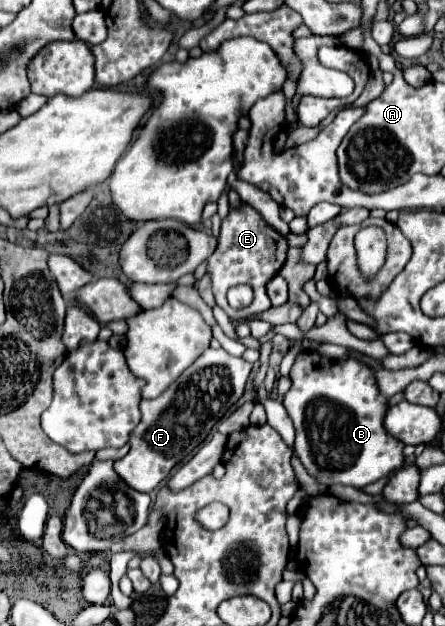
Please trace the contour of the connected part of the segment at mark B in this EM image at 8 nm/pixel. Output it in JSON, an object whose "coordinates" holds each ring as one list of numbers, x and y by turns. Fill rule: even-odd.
{"coordinates":[[304,350,296,356,296,362,290,370,292,388,284,396,284,408,296,430,294,452,308,470,324,486,344,484,362,488,380,478,386,478,406,466,404,442,398,442,384,428,384,414,388,410,386,396,378,390,378,382,374,378,374,370,358,358,346,356,340,360,332,360,316,350]]}

